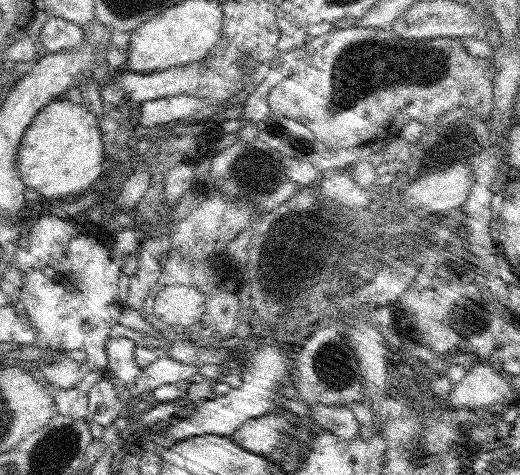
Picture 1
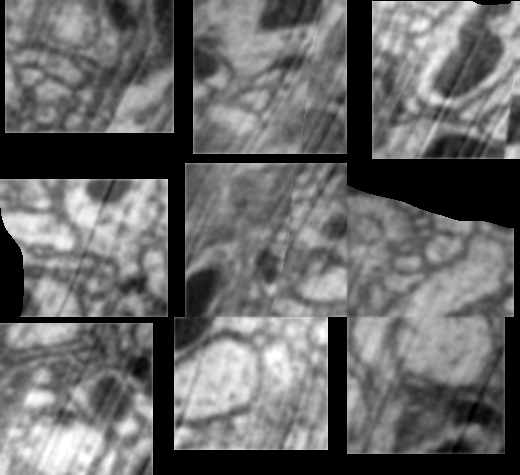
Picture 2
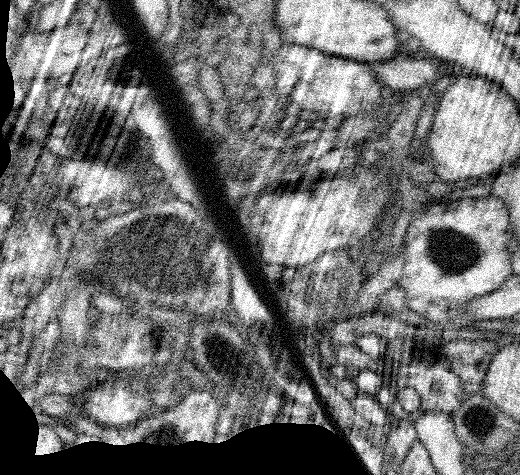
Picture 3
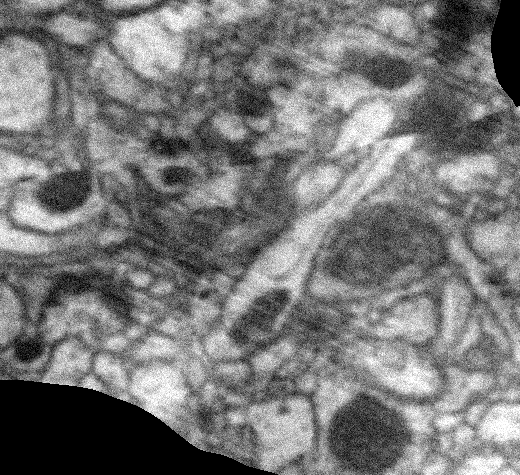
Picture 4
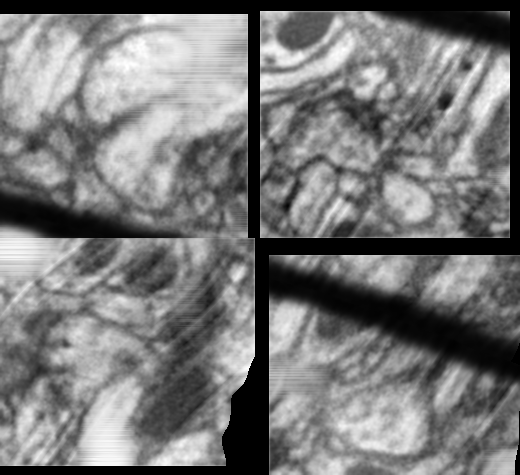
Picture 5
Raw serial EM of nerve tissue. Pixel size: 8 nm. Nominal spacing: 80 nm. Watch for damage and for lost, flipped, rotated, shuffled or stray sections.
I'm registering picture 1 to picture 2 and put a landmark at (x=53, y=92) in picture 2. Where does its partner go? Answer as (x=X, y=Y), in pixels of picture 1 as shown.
(x=171, y=368)

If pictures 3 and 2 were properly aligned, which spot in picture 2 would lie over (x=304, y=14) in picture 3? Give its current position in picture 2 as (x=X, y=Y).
(x=242, y=371)

